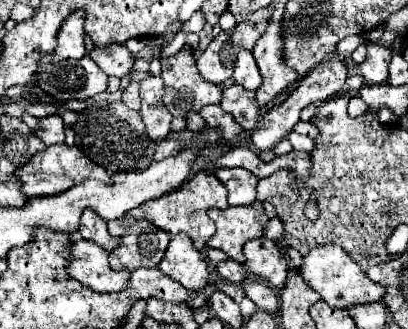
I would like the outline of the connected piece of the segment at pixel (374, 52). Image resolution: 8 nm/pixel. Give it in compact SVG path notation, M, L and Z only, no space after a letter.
M368 43L366 61L358 67L358 73L366 83L384 83L388 79L388 65L392 59L392 47L380 43Z

